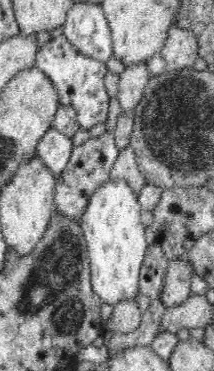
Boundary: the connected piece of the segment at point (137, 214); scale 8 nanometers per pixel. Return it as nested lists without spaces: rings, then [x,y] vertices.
[[[111,177],[105,183],[94,189],[86,202],[86,208],[79,219],[86,241],[90,267],[92,268],[92,288],[101,301],[114,305],[125,298],[135,298],[138,291],[141,265],[148,248],[145,240],[145,225],[141,222],[141,204],[137,193],[132,190],[128,182]]]

